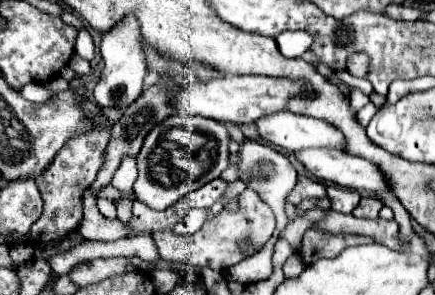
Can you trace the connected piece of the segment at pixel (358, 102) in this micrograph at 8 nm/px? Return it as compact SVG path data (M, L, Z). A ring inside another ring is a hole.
M351 88L350 97L353 97L353 104L350 104L351 107L357 111L359 111L362 107L370 102L368 96L366 96L361 90L358 88Z

